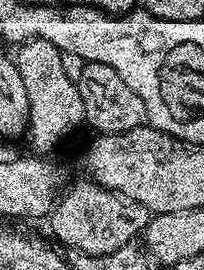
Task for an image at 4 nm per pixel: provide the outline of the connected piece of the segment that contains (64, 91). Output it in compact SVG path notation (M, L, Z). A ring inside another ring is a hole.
M46 39L26 41L16 49L16 64L20 71L20 79L24 79L24 91L28 91L30 104L30 123L28 138L35 154L50 155L54 145L58 145L70 132L74 125L82 125L86 119L84 99L80 95L77 84L64 75L61 63L61 51L52 47Z

